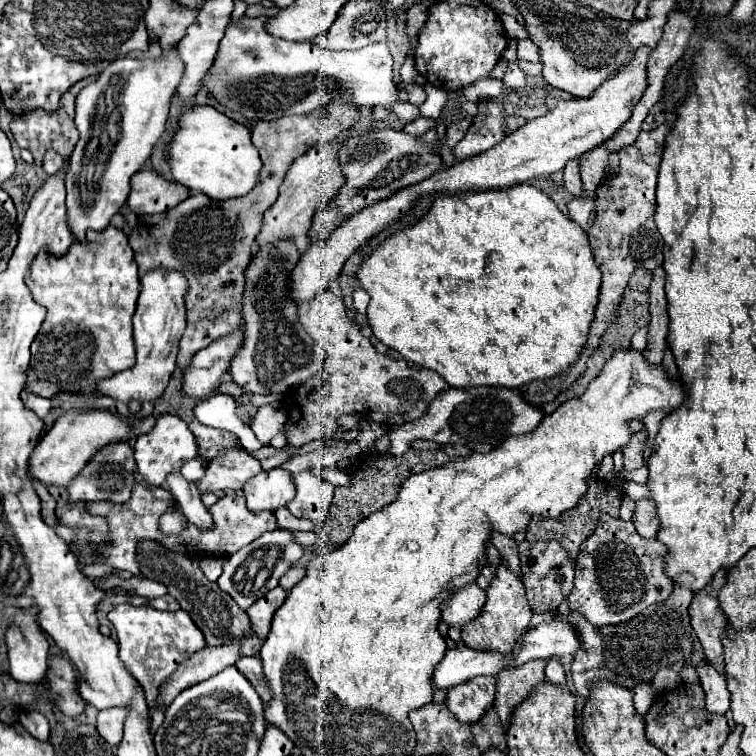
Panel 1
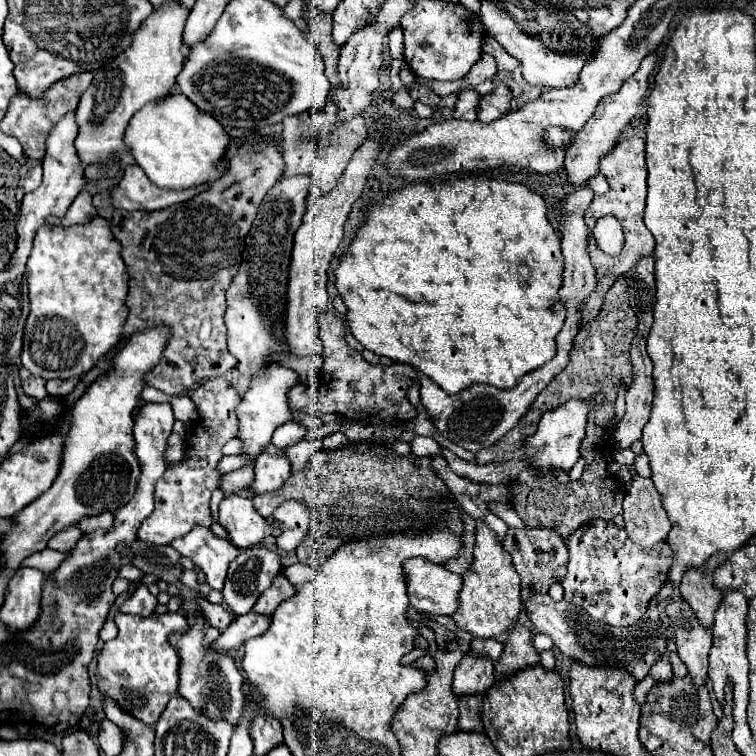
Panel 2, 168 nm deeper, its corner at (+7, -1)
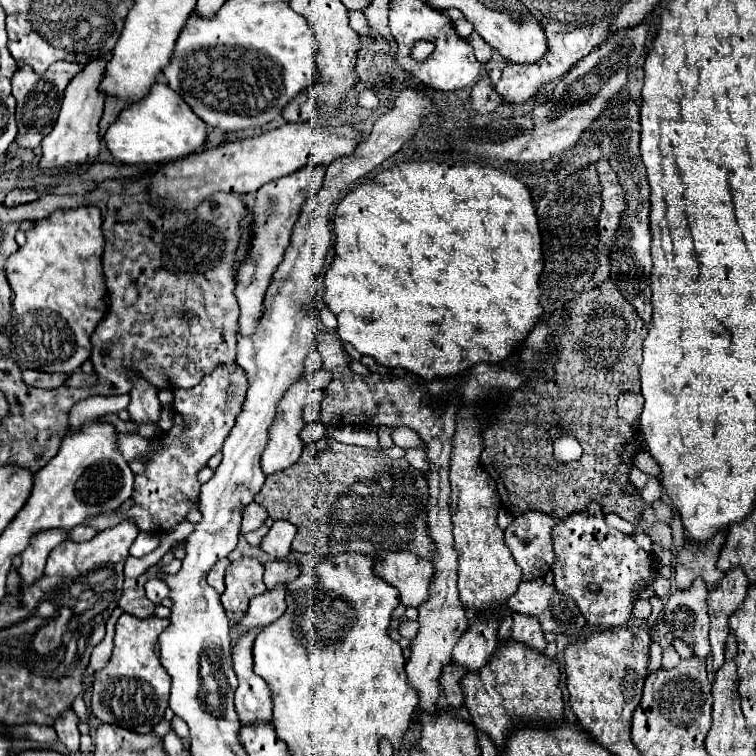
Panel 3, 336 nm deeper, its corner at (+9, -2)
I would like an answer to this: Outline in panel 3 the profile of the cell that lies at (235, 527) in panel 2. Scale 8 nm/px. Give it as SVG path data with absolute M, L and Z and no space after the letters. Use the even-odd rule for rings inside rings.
M249 503L245 509L243 509L243 521L241 521L241 533L249 533L249 531L255 531L259 529L265 519L267 519L267 511L259 505L259 503Z

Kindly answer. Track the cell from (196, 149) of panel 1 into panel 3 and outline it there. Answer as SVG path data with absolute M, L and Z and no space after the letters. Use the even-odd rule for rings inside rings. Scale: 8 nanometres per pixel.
M155 83L155 85L151 85L149 93L141 101L127 105L117 115L117 119L107 127L103 139L105 139L107 149L119 163L155 165L155 163L163 163L163 161L171 161L171 159L181 159L181 157L187 157L187 155L203 149L207 143L207 125L189 109L189 105L185 105L185 101L173 89L169 89L169 85Z

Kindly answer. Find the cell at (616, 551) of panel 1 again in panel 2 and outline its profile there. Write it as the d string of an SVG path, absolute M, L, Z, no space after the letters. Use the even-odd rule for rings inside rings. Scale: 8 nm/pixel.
M591 520L577 528L573 536L567 538L567 548L567 576L561 580L565 600L587 610L593 620L611 626L635 624L645 614L649 600L657 596L667 582L667 572L673 564L667 542L659 542L653 548L639 548L627 538L623 528L605 520Z

